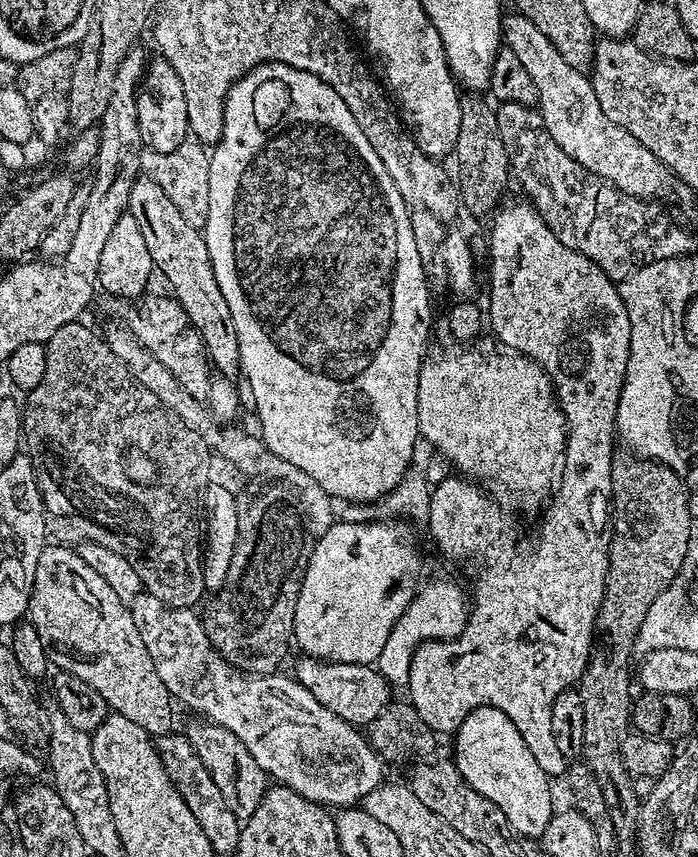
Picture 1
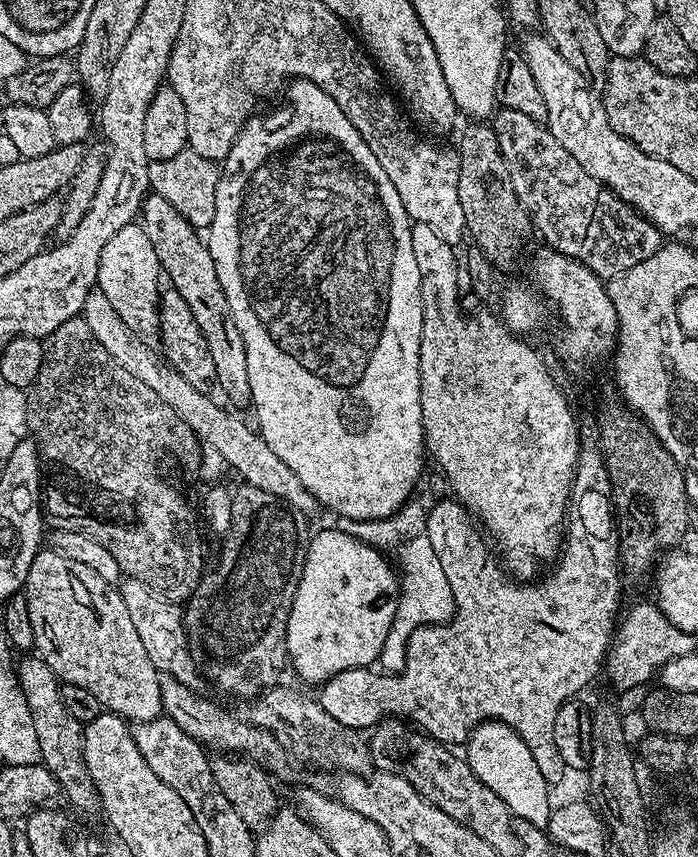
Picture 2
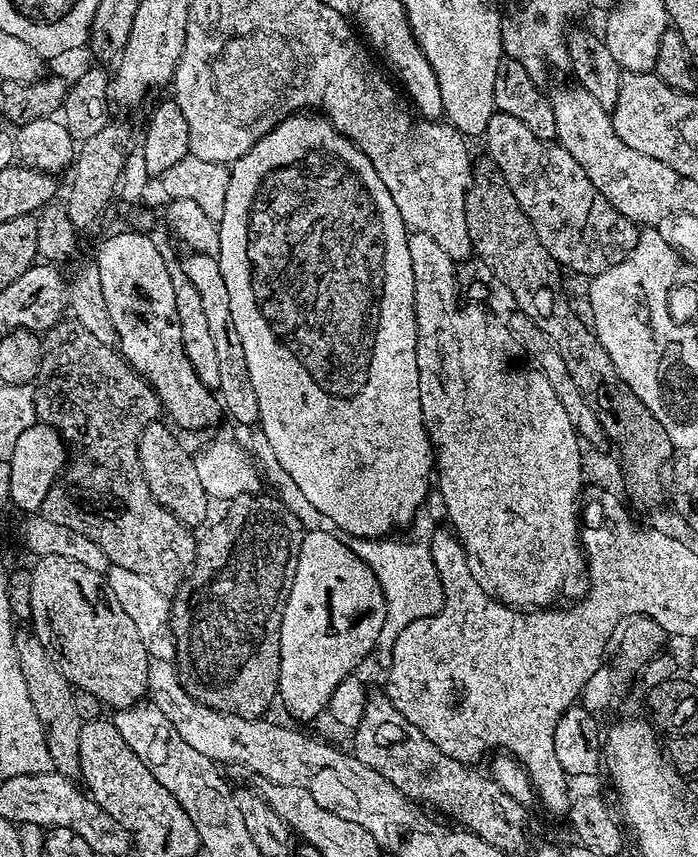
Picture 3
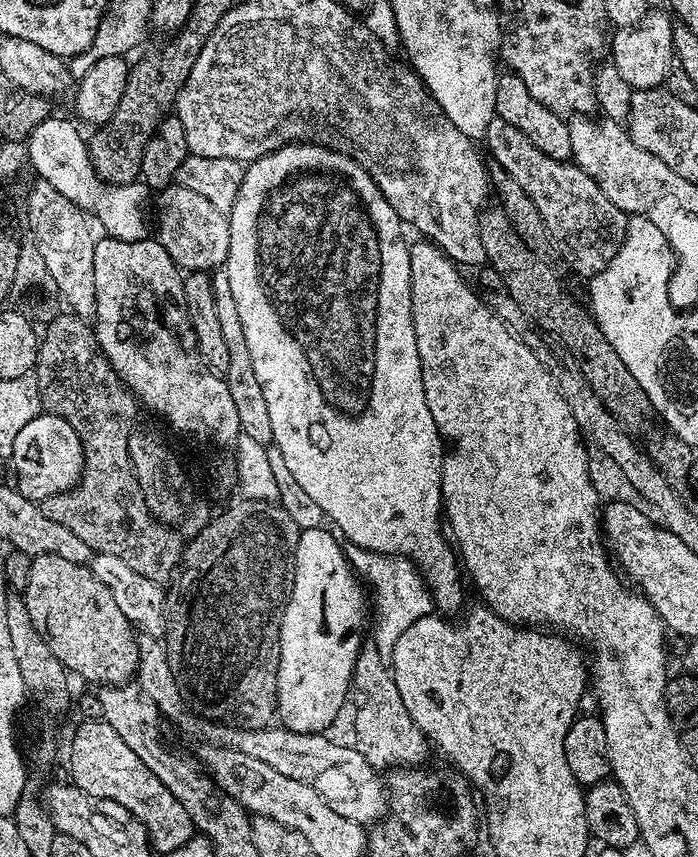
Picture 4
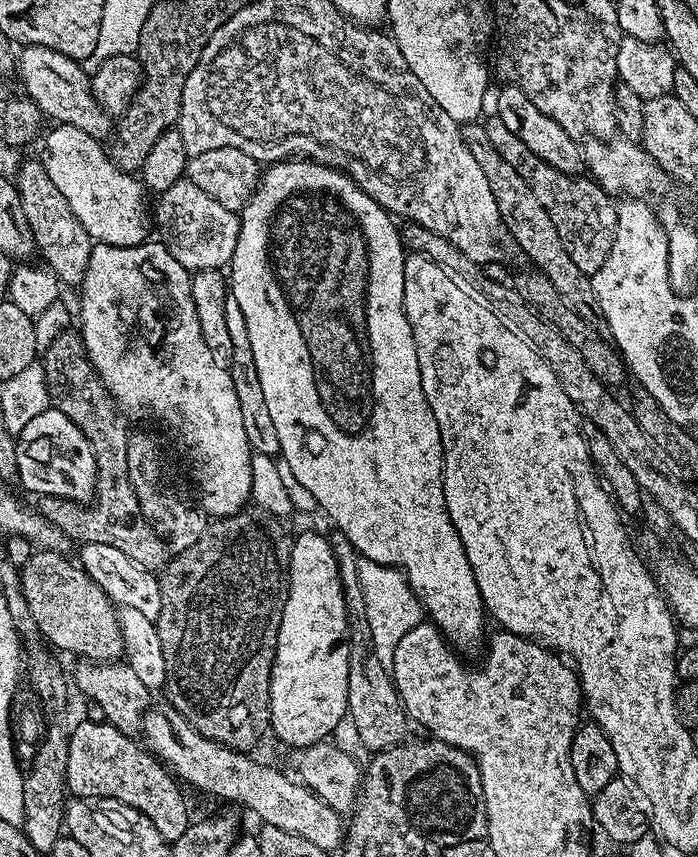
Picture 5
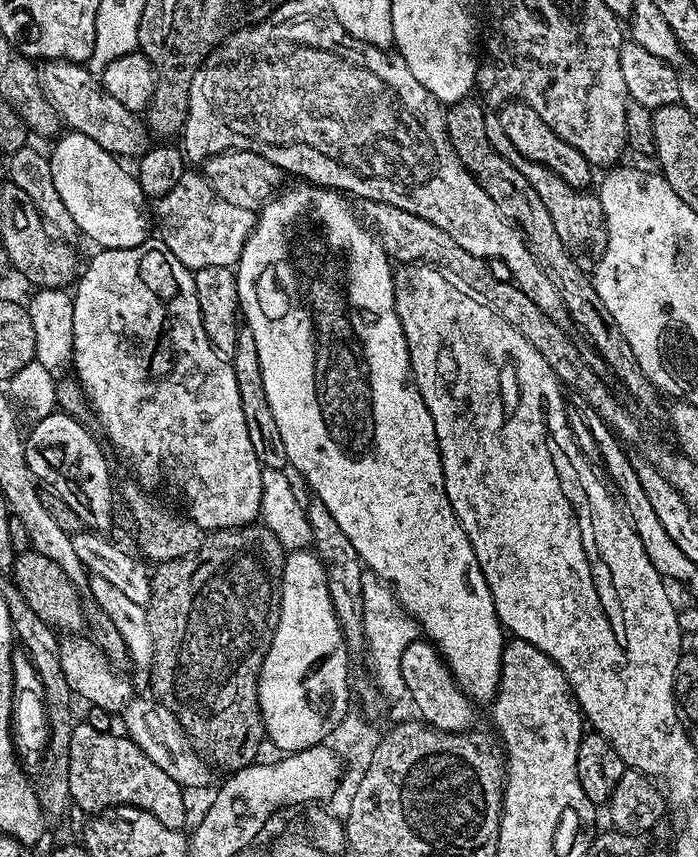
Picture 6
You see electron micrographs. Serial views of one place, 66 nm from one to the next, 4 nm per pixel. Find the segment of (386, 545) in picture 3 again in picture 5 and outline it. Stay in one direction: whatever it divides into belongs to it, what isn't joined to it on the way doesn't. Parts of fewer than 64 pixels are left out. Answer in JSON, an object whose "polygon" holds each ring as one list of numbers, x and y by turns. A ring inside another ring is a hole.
{"polygon":[[365,559,359,561,359,566,366,619,373,635,374,649,382,663,390,666,394,662,394,650,398,642,402,642,404,635,410,634,410,630,414,630,414,626,425,619,424,606,399,568,388,568,385,564]]}

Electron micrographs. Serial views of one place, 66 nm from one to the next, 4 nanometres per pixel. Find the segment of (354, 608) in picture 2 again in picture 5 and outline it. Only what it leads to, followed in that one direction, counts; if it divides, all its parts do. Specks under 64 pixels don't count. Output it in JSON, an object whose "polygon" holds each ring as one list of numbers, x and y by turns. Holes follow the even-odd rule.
{"polygon":[[304,532,296,541,290,544,290,562,288,563,288,597,282,610,282,622,278,630,278,646,274,654,274,666,270,674,270,725,271,735,276,735,284,744,289,744,289,749,308,748,312,744,327,741,328,736,340,723,346,720,348,713,347,704,347,660,348,660,348,614,346,602,343,598,342,582,339,578,339,566,335,561,327,535,319,536,316,532]]}

